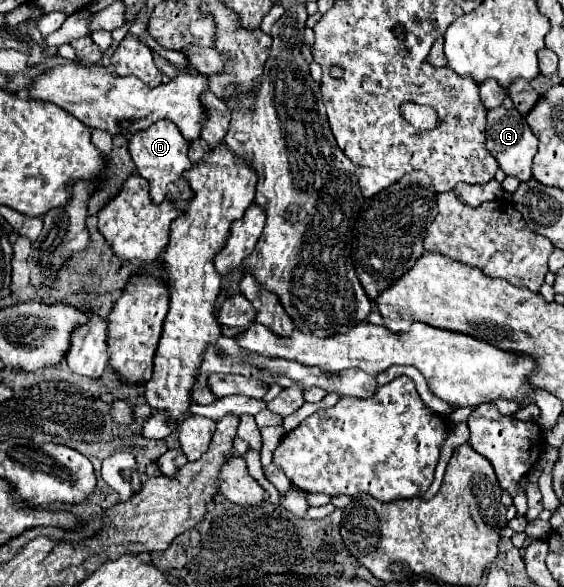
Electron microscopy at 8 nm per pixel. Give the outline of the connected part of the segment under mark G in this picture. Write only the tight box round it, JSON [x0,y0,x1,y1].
[488,106,538,182]

